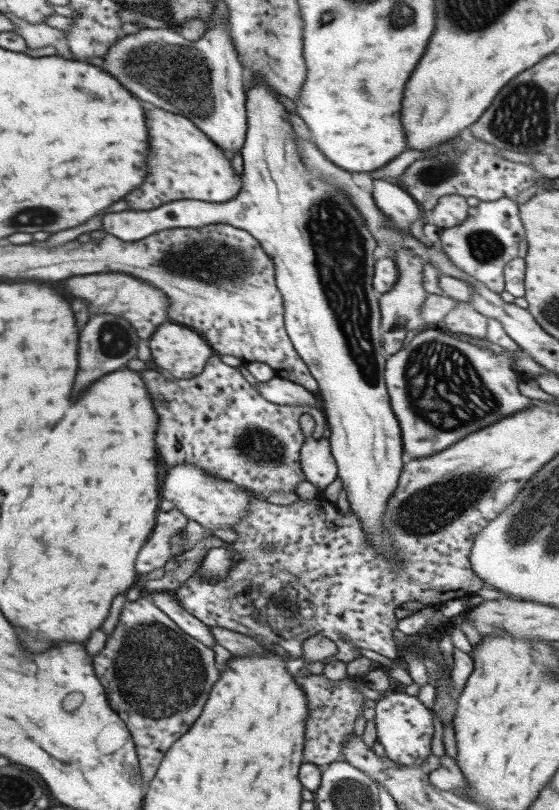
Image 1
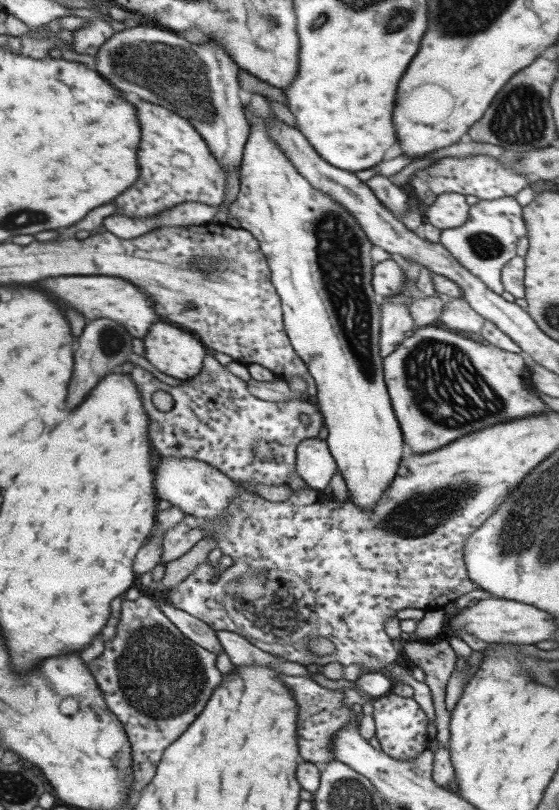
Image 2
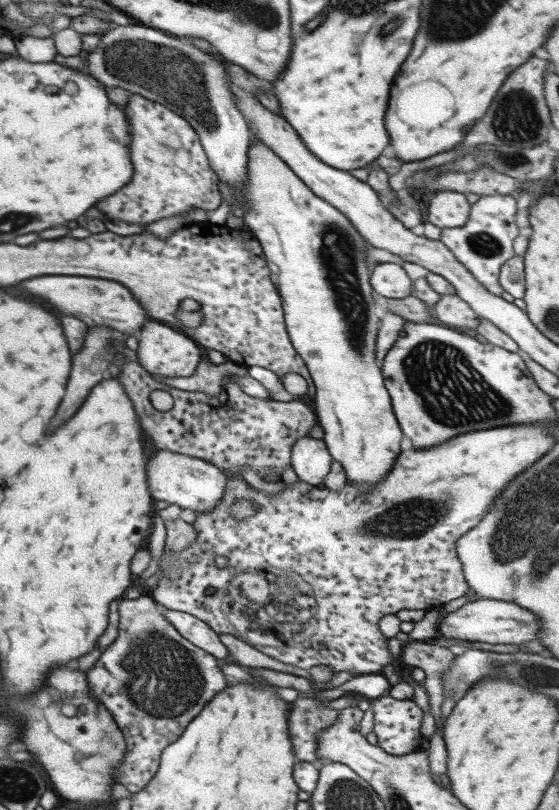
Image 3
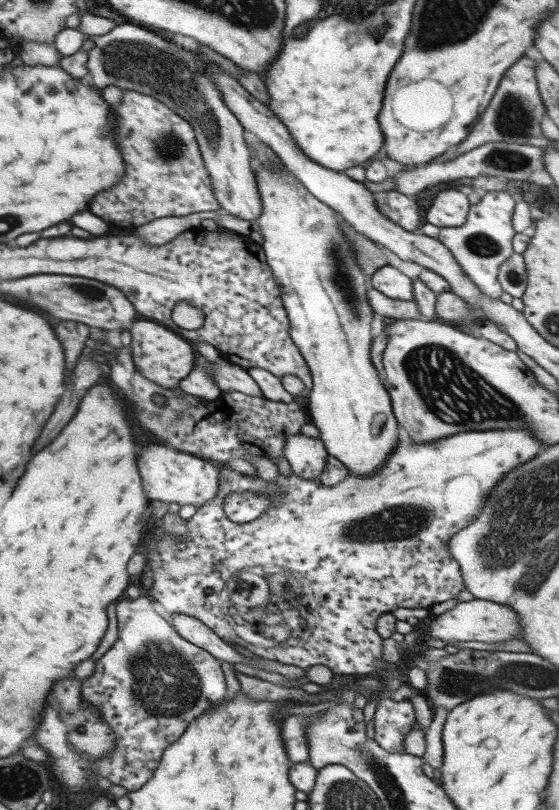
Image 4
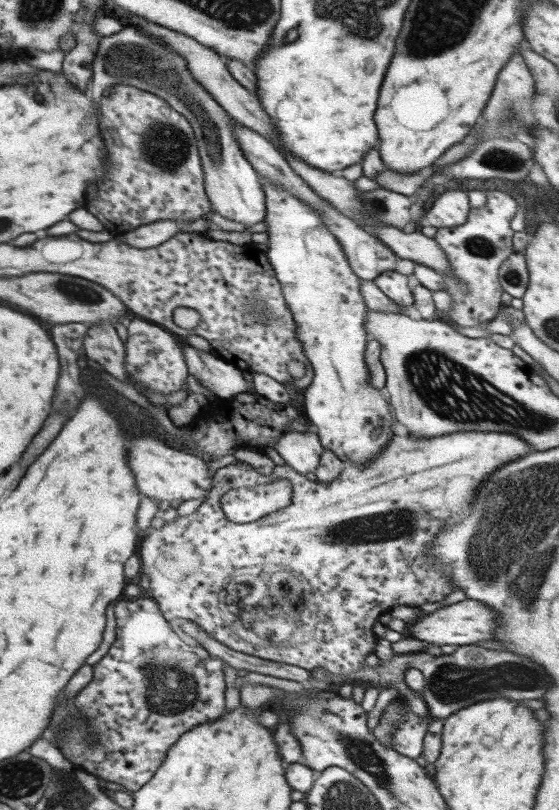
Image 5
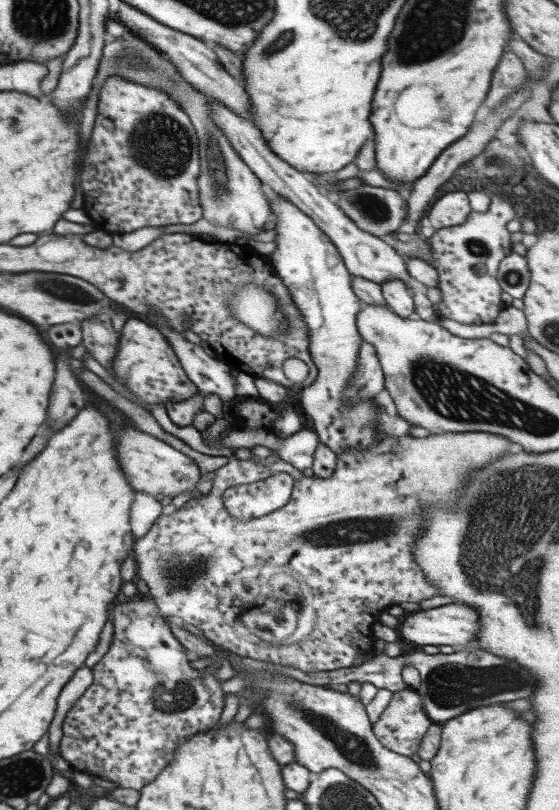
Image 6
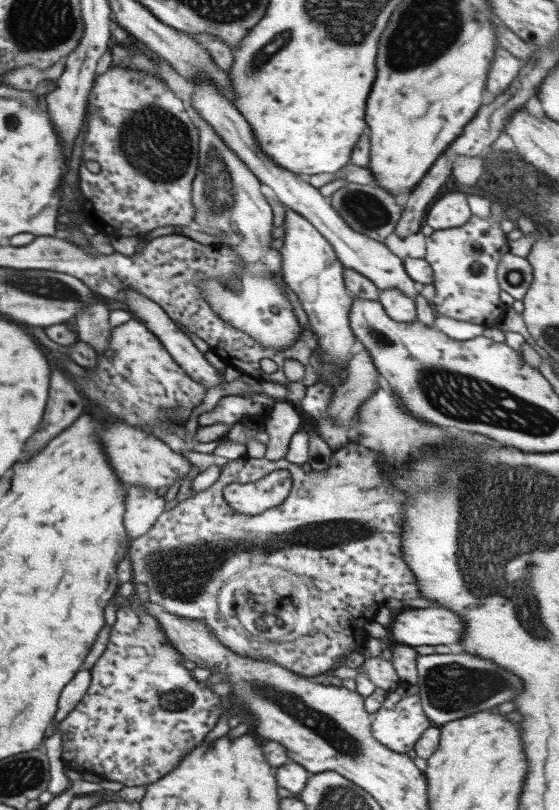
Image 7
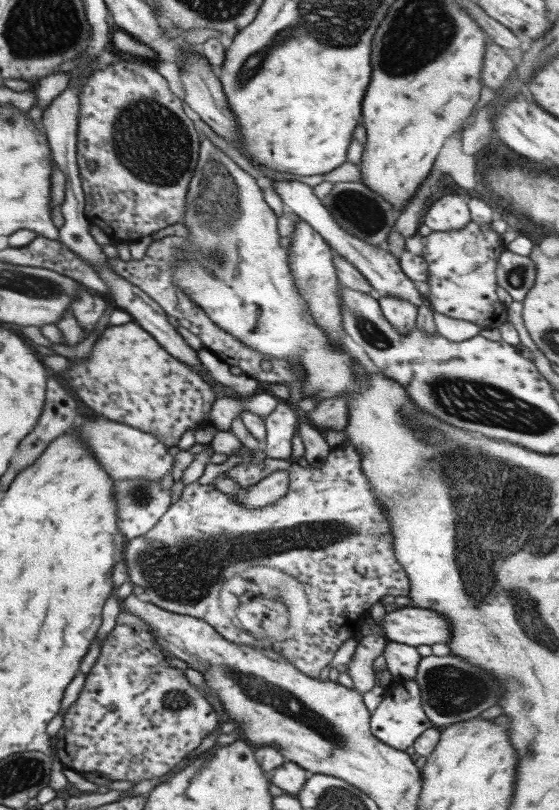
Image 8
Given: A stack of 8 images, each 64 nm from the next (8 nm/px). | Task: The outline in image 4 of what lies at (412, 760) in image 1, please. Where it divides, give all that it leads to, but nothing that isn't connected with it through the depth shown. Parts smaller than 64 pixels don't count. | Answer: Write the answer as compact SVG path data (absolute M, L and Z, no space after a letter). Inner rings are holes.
M390 698L377 700L372 718L373 740L385 751L401 753L401 745L411 723L415 723L415 714L411 701L393 701Z

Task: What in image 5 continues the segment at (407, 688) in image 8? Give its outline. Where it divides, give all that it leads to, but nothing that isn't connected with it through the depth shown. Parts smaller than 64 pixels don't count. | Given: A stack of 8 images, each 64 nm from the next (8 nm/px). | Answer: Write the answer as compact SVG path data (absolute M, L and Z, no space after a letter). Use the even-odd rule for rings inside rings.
M399 694L393 701L399 704L397 708L401 708L403 713L401 713L401 721L395 723L395 727L392 728L389 748L407 758L415 759L421 756L429 718L423 718L411 712L407 705L408 700L403 695Z

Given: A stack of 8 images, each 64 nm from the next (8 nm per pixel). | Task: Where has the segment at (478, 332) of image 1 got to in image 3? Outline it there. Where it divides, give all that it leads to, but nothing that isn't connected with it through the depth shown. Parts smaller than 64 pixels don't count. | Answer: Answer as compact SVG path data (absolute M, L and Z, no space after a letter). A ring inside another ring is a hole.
M454 294L441 295L434 304L433 319L451 328L472 328L479 324L479 317L466 302Z

